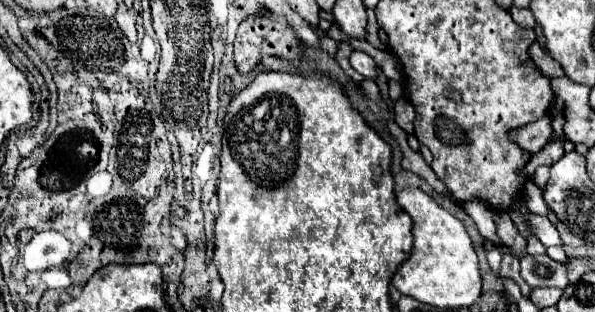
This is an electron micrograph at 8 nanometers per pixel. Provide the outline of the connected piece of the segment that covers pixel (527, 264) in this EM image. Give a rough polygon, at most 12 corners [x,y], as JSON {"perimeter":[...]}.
{"perimeter":[[525,254],[521,278],[531,288],[569,284],[565,264]]}

